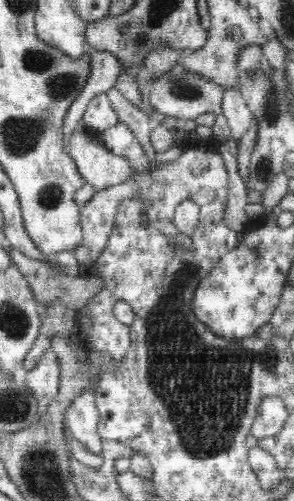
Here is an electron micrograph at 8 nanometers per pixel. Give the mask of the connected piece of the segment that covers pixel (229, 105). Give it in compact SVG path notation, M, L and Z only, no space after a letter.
M226 87L222 99L222 111L232 132L231 139L238 143L244 135L247 135L253 119L240 90Z

